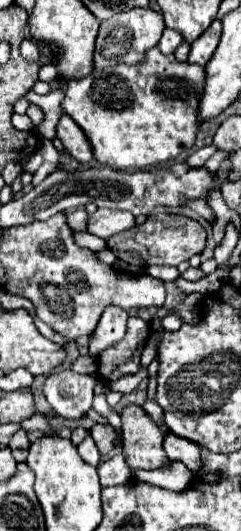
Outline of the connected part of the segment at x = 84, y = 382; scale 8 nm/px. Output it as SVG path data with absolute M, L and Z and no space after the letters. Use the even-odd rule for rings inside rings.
M59 370L47 376L43 394L57 414L63 418L81 420L91 408L95 384L97 382L93 376L77 374L73 370Z

